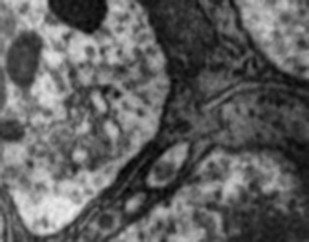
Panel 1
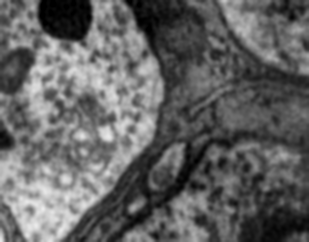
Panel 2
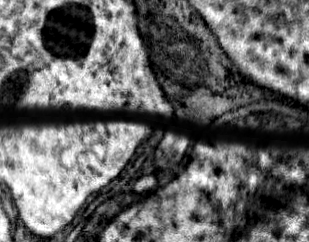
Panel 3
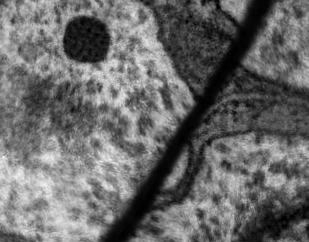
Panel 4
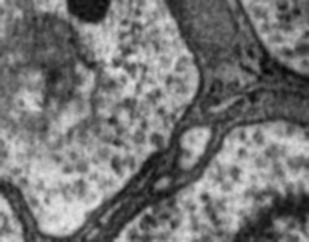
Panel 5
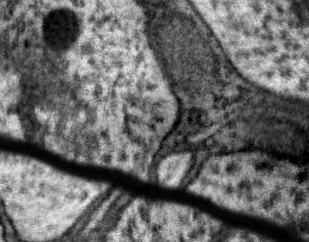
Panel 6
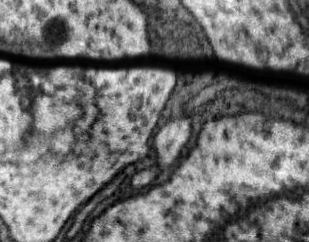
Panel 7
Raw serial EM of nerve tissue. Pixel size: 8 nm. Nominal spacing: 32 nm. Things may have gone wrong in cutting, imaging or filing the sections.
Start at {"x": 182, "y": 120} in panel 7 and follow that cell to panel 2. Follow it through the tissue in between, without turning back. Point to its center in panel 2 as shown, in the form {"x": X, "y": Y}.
{"x": 163, "y": 174}

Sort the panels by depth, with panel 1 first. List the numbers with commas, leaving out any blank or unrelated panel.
1, 2, 3, 4, 5, 6, 7

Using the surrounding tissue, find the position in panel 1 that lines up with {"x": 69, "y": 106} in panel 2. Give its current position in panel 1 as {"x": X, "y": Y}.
{"x": 76, "y": 99}

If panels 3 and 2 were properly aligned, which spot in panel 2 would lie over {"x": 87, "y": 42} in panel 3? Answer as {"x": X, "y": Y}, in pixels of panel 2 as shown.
{"x": 84, "y": 22}

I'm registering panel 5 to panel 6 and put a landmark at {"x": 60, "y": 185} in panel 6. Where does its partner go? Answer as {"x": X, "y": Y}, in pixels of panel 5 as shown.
{"x": 71, "y": 185}

